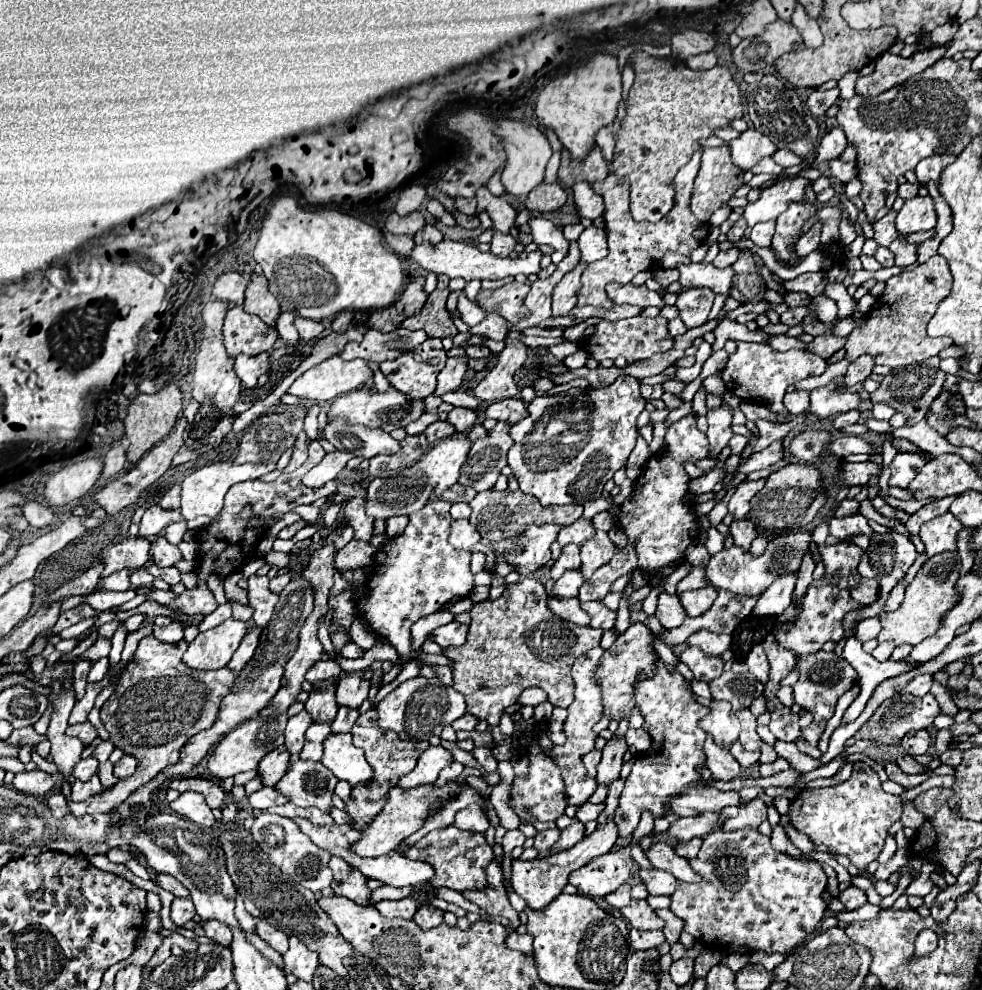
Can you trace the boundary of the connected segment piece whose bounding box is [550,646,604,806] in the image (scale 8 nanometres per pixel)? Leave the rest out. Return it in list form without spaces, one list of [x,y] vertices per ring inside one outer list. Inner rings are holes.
[[[598,646],[598,648],[592,648],[590,652],[582,654],[580,658],[576,658],[576,662],[572,666],[572,678],[576,684],[574,686],[574,702],[568,706],[568,718],[564,724],[568,740],[566,740],[566,744],[552,748],[552,752],[550,752],[550,756],[556,760],[560,772],[562,772],[564,784],[566,784],[566,804],[572,804],[572,806],[584,804],[596,790],[596,782],[590,776],[586,776],[586,770],[582,766],[582,756],[594,750],[596,734],[592,732],[592,726],[600,720],[600,714],[602,714],[602,694],[594,680],[594,668],[602,654],[604,654],[604,650]]]

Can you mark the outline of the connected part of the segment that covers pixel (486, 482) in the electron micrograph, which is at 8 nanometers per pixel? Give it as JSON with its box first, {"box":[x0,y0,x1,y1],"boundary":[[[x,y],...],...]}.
{"box":[460,422,512,492],"boundary":[[[498,422],[492,430],[490,430],[490,436],[486,440],[476,440],[468,452],[468,458],[464,462],[464,466],[460,468],[460,484],[464,486],[472,486],[474,490],[482,492],[482,490],[492,490],[498,476],[500,476],[500,470],[508,464],[506,462],[506,454],[508,450],[512,448],[512,436],[510,436],[510,424],[508,422]]]}

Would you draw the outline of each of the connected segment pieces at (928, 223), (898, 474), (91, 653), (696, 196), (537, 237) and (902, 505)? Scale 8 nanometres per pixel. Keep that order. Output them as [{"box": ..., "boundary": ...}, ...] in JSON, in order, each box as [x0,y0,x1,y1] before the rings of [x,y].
[{"box":[896,196,937,234],"boundary":[[[914,196],[914,198],[906,200],[902,210],[896,216],[896,230],[900,234],[932,230],[936,223],[937,214],[930,196],[926,196],[926,198]]]},{"box":[890,452,924,488],"boundary":[[[898,452],[896,458],[890,464],[890,486],[900,486],[900,488],[908,488],[908,484],[912,482],[912,478],[916,478],[916,474],[922,470],[924,466],[924,458],[912,452]]]},{"box":[80,638,110,664],"boundary":[[[98,638],[96,644],[90,646],[80,658],[86,658],[86,660],[90,660],[90,662],[94,664],[98,658],[108,656],[108,652],[110,652],[110,640],[106,640],[106,638]]]},{"box":[690,146,744,222],"boundary":[[[728,146],[706,148],[694,182],[690,210],[700,222],[710,222],[710,216],[728,204],[732,194],[744,184],[744,172],[730,160]]]},{"box":[530,218,570,264],"boundary":[[[532,218],[530,222],[530,228],[532,228],[532,238],[536,244],[548,244],[554,248],[554,254],[552,254],[552,262],[554,264],[560,264],[560,260],[568,254],[568,246],[570,242],[564,238],[562,234],[562,228],[558,224],[554,224],[552,220],[546,220],[546,218]]]},{"box":[884,496,927,514],"boundary":[[[884,496],[884,500],[886,500],[890,506],[894,506],[894,509],[903,510],[909,514],[914,514],[927,503],[927,500],[901,501],[892,498],[892,496]]]}]

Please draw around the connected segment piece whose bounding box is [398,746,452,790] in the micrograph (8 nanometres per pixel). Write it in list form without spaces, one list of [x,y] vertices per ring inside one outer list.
[[[430,746],[428,750],[422,752],[422,756],[418,758],[418,764],[412,772],[408,772],[406,776],[400,778],[398,786],[402,790],[412,790],[416,786],[424,786],[424,784],[434,784],[440,770],[452,764],[452,754],[450,750],[442,748],[442,746]]]

